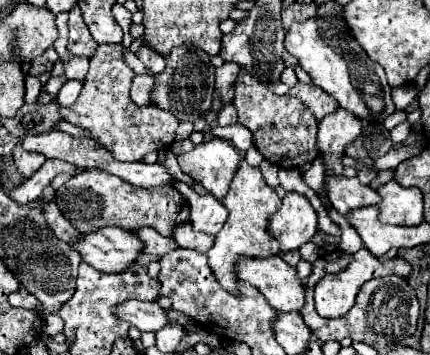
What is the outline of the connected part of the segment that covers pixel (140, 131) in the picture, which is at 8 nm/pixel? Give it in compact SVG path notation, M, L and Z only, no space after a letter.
M98 45L89 62L89 71L76 105L60 109L60 115L78 127L88 129L94 139L104 145L118 161L140 161L148 151L158 151L170 147L176 135L178 119L162 109L138 107L130 99L130 85L134 71L124 61L124 47L118 45Z

